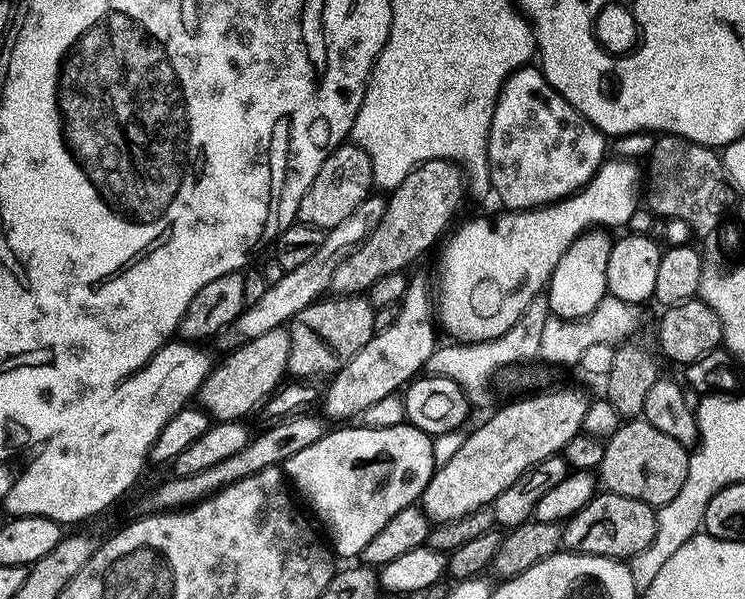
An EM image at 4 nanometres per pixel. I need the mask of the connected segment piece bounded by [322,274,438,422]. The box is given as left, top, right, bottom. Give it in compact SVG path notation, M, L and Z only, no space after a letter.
M424 274L409 279L407 293L401 301L400 317L392 328L377 333L369 346L337 375L325 391L322 408L336 422L348 422L354 416L361 417L370 407L399 393L426 367L428 360L438 349L436 342L436 318L434 304L430 302L430 286Z

